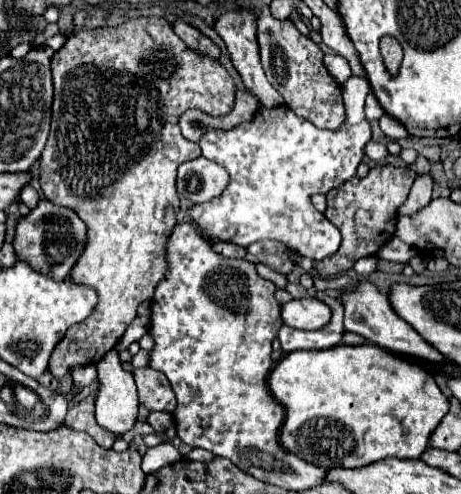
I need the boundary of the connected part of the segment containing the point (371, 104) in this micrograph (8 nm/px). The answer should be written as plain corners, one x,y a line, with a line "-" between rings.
370,88
370,92
368,92
368,96
366,96
364,112
368,120
378,120
380,116
384,116
382,106
378,104
376,96
372,94
372,88

